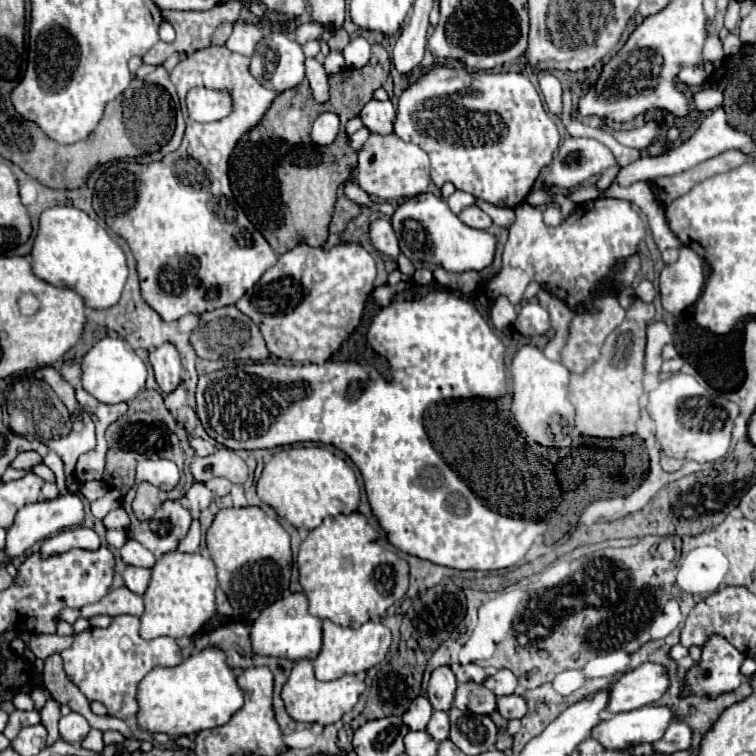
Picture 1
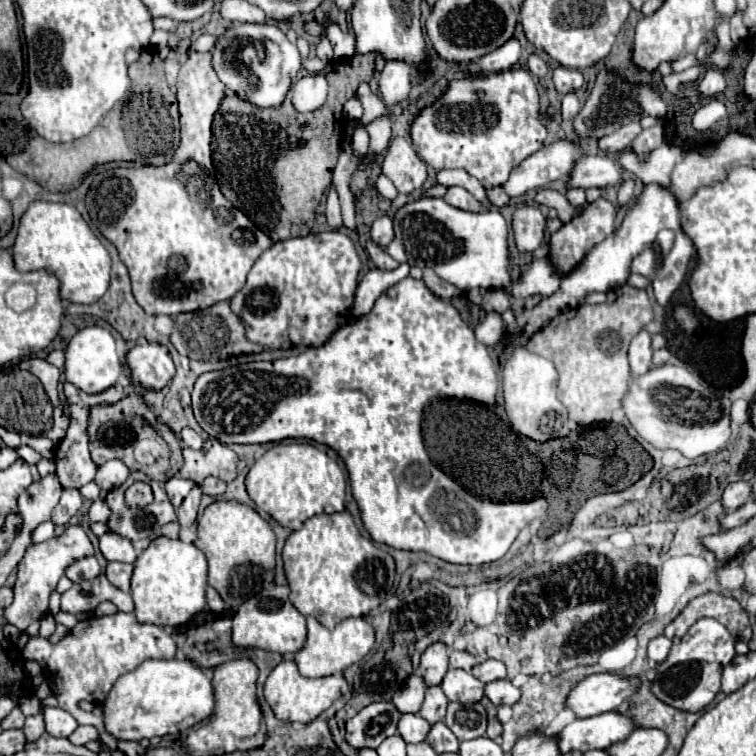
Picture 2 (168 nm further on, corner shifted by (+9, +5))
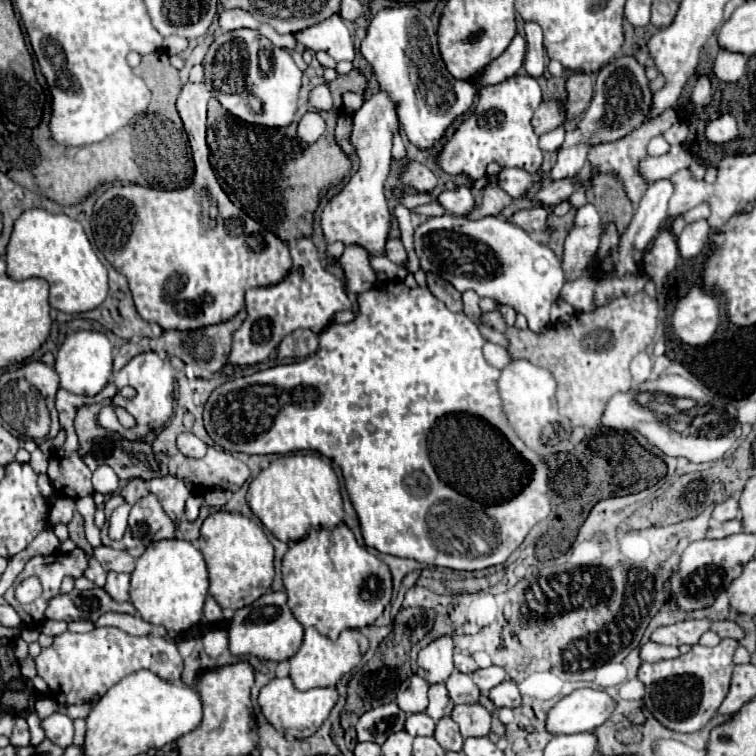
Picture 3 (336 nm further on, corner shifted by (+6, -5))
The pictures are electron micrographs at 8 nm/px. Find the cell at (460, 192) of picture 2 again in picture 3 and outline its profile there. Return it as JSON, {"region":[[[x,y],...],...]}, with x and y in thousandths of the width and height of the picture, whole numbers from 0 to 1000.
{"region":[[[604,246],[602,251],[589,251],[581,257],[578,265],[594,283],[602,283],[602,286],[618,286],[631,272],[628,262],[618,246]]]}

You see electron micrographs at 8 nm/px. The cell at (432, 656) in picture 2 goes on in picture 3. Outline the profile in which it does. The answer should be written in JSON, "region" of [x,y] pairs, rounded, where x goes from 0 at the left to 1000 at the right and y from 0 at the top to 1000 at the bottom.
{"region":[[[583,841],[573,847],[565,857],[554,862],[554,884],[562,886],[562,899],[567,905],[589,902],[599,889],[599,847],[597,841]]]}

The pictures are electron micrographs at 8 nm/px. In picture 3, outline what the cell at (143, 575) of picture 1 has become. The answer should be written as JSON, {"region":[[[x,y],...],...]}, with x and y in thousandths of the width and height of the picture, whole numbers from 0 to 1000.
{"region":[[[144,757],[142,762],[142,772],[139,780],[144,783],[144,788],[155,796],[168,796],[171,794],[171,759],[155,759],[155,757]]]}

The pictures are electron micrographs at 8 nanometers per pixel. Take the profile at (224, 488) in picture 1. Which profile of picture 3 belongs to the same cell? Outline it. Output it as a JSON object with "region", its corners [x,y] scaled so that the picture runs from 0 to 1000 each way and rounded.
{"region":[[[274,651],[271,653],[271,667],[282,672],[295,672],[300,667],[300,656],[295,651]]]}

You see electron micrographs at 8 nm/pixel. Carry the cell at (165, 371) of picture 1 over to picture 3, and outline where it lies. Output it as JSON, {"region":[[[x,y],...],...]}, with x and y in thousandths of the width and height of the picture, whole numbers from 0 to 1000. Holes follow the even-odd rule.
{"region":[[[189,466],[189,468],[179,471],[171,481],[165,481],[157,492],[152,492],[149,495],[149,505],[155,508],[155,513],[173,511],[173,513],[179,513],[181,521],[176,526],[171,526],[171,529],[165,529],[160,524],[152,524],[149,526],[149,534],[144,537],[144,542],[134,540],[131,561],[136,566],[144,566],[149,571],[157,571],[160,577],[165,577],[171,582],[187,582],[187,579],[192,579],[194,571],[213,566],[224,556],[224,550],[229,545],[229,511],[231,511],[231,495],[229,495],[229,484],[224,481],[224,476],[216,476],[205,466]],[[155,537],[165,540],[179,553],[179,563],[176,566],[163,566],[157,561],[155,548],[152,548],[152,540]]]}

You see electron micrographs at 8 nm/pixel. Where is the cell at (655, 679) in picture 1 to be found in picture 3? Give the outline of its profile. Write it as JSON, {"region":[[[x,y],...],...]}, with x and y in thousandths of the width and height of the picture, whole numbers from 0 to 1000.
{"region":[[[766,910],[742,923],[724,947],[724,963],[731,971],[763,971],[792,963],[811,942],[816,929],[790,910]]]}

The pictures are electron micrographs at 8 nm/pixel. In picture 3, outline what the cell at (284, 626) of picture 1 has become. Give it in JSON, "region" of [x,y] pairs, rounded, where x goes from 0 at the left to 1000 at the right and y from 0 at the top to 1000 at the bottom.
{"region":[[[356,783],[329,799],[329,804],[319,804],[303,823],[303,860],[311,868],[332,865],[345,873],[374,876],[393,865],[401,849],[401,828],[390,820],[388,810],[380,802],[377,783]]]}

